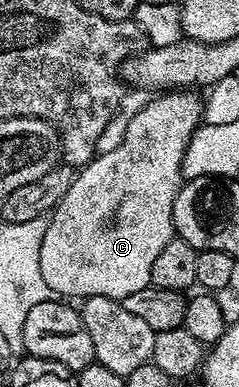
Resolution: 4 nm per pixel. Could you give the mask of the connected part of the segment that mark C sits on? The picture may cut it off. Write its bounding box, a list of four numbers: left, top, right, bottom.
[39,91,203,302]

